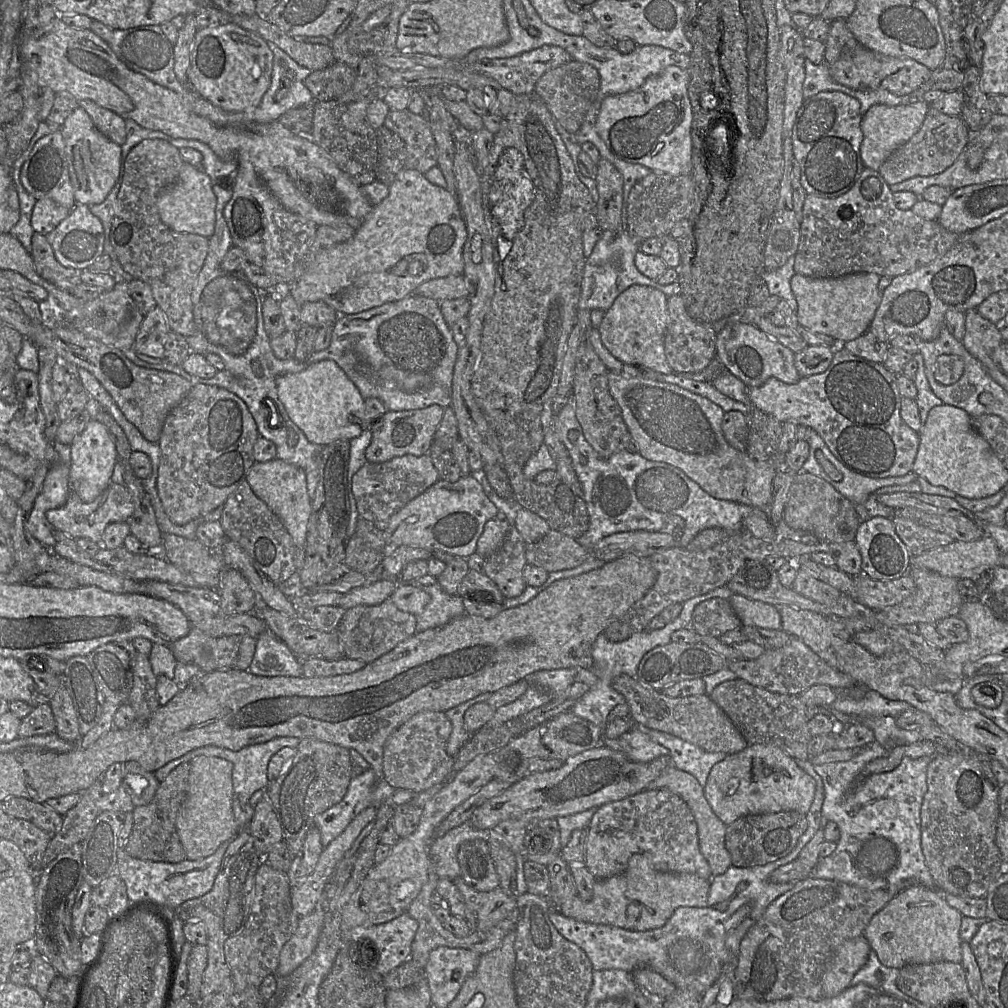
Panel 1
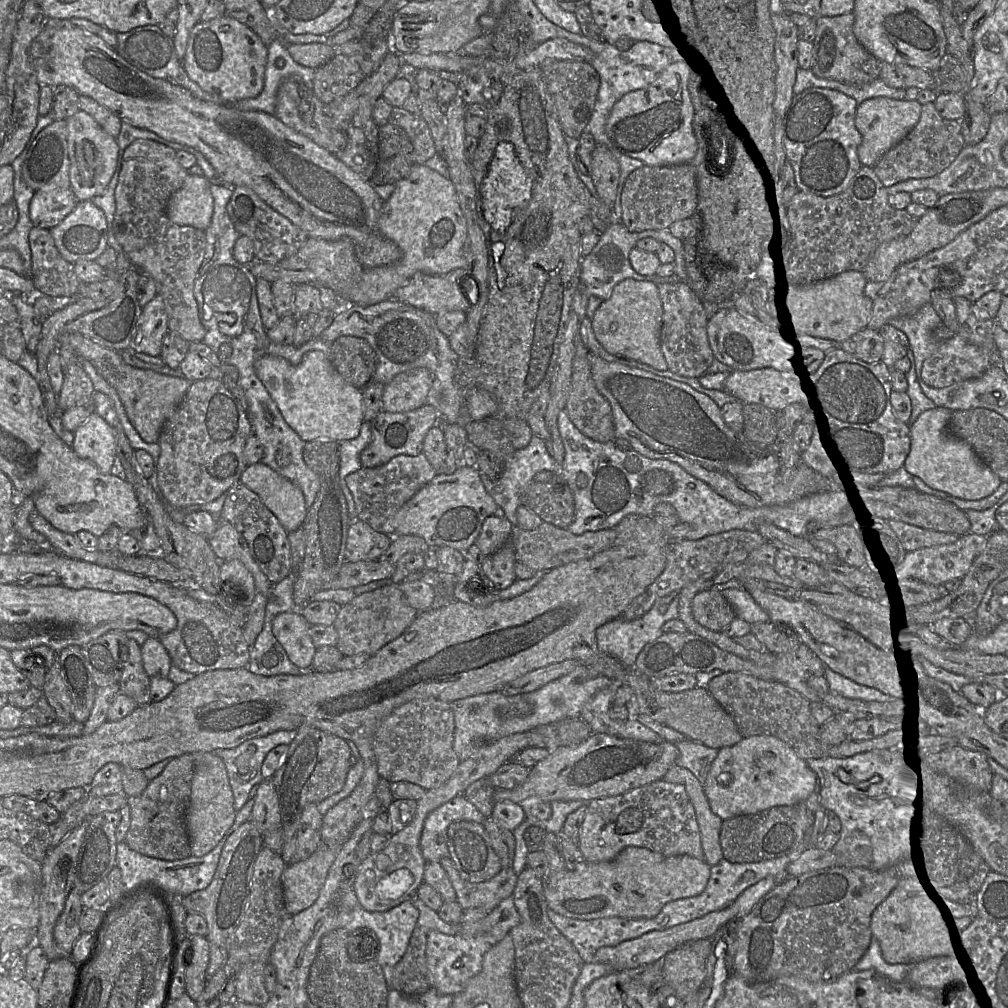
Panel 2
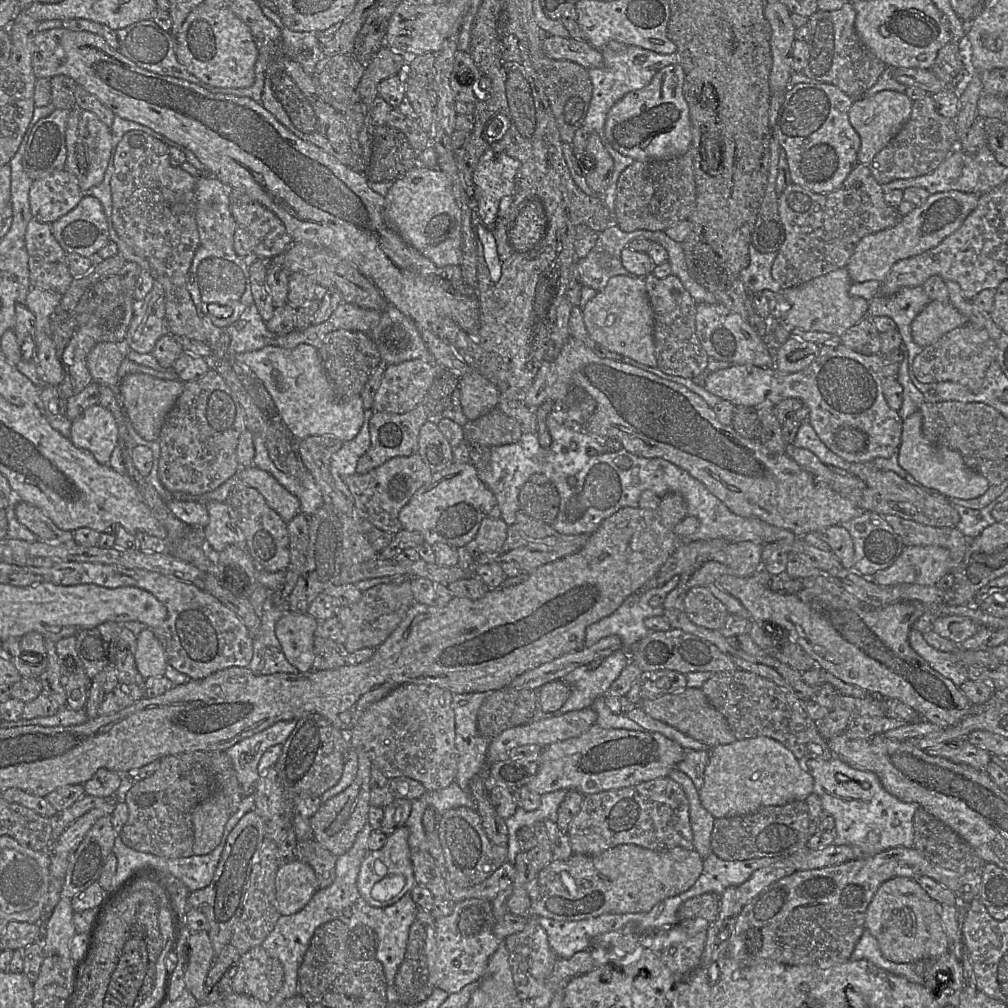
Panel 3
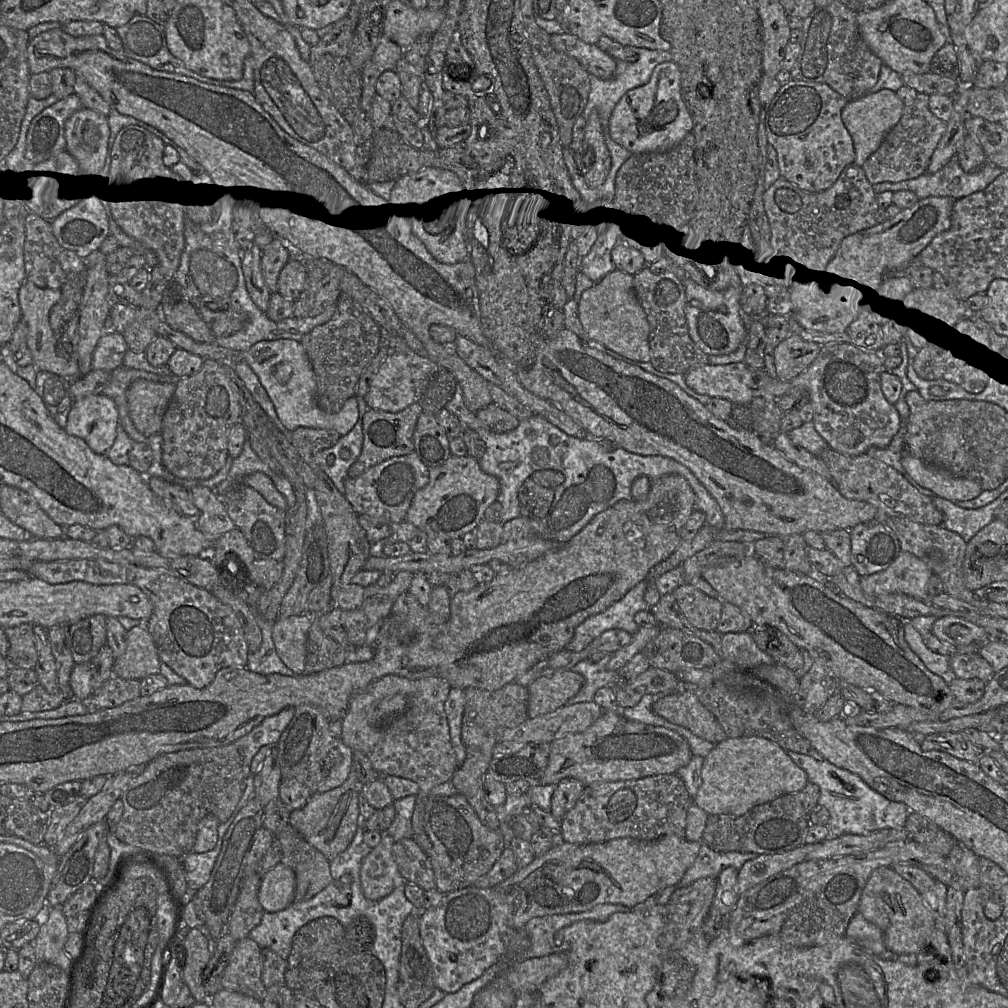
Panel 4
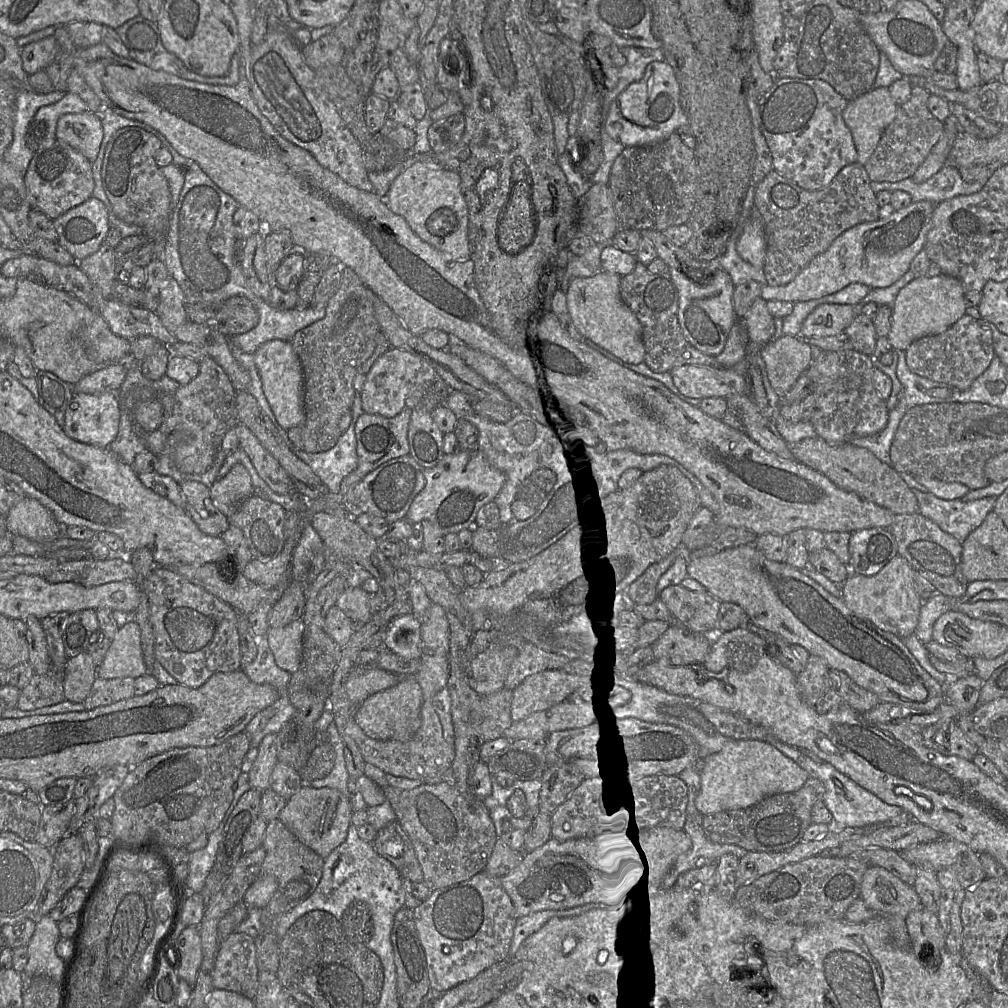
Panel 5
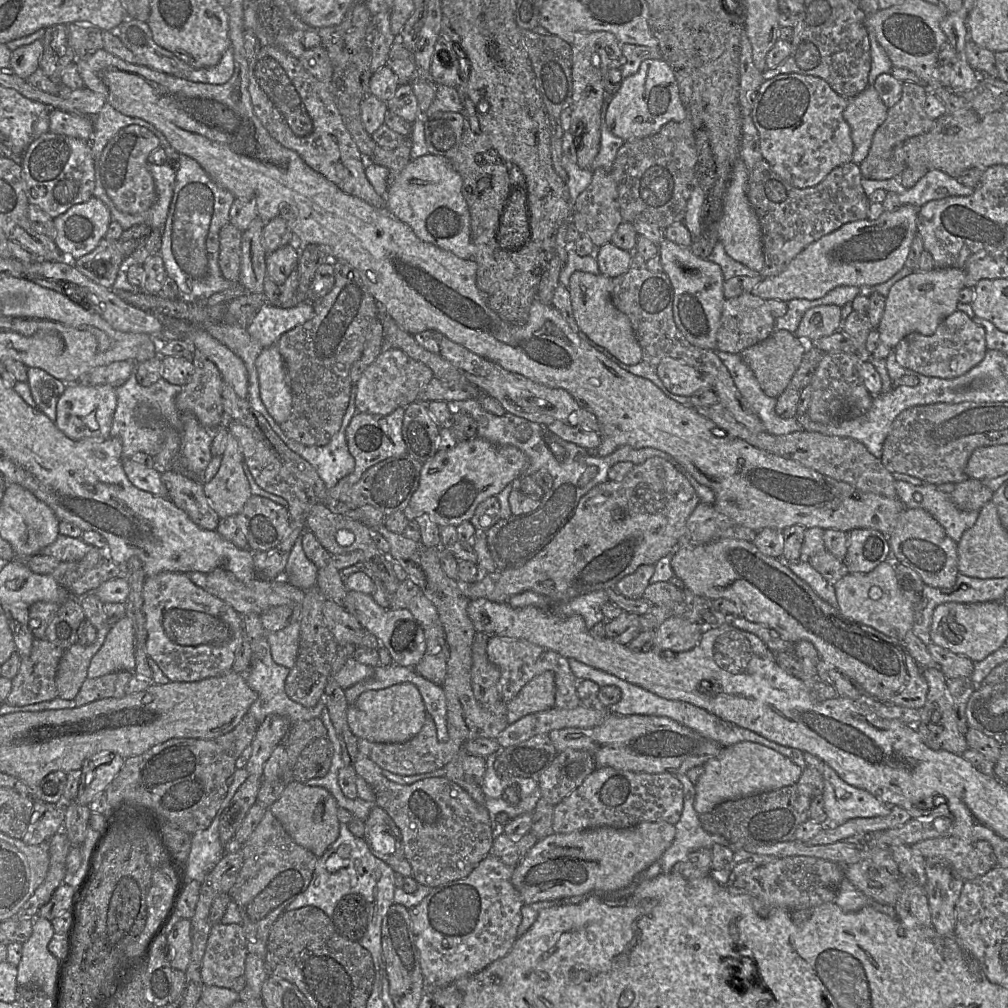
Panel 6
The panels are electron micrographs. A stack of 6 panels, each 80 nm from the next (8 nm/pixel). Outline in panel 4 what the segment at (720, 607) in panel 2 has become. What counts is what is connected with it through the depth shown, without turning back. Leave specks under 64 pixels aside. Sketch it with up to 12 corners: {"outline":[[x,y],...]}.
{"outline":[[687,583],[672,594],[691,625],[716,630],[723,607]]}

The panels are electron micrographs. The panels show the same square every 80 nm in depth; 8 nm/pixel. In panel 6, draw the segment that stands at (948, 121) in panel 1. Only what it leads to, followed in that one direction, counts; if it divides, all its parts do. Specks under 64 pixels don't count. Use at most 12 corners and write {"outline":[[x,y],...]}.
{"outline":[[902,84],[859,164],[865,179],[898,178],[902,143],[935,124],[922,86]]}

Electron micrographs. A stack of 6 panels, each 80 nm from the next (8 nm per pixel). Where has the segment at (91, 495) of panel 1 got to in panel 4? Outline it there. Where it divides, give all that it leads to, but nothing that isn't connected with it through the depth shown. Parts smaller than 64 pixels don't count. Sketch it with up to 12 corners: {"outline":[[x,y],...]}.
{"outline":[[115,402],[71,405],[66,432],[106,455],[119,427]]}

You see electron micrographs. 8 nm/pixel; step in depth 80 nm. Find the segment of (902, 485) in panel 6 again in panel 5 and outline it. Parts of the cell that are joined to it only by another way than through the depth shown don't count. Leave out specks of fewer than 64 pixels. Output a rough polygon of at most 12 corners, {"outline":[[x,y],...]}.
{"outline":[[912,489],[919,513],[963,543],[997,497],[944,500]]}

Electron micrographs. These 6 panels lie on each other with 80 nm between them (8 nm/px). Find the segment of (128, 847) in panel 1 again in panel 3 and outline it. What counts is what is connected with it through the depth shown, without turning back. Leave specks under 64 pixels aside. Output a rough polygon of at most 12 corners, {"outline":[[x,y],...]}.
{"outline":[[225,751],[159,760],[122,790],[129,848],[190,857],[192,814],[242,791]]}

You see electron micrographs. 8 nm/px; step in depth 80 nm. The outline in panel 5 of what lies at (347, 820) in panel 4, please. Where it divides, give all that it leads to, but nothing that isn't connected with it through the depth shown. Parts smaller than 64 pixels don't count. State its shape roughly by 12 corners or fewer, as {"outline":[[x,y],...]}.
{"outline":[[302,786],[278,819],[323,859],[353,812],[333,788]]}

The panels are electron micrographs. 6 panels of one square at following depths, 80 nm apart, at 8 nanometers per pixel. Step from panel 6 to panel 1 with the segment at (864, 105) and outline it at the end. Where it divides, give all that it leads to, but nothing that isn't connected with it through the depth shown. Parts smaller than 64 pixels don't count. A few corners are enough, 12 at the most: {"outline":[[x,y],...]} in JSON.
{"outline":[[871,106],[862,115],[864,166],[878,171],[920,129],[929,106]]}

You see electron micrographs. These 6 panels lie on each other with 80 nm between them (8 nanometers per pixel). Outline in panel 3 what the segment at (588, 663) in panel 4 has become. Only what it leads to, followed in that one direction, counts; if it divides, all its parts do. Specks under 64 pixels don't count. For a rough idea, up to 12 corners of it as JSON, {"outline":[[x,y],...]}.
{"outline":[[620,649],[596,668],[582,665],[562,680],[571,695],[559,710],[538,707],[540,721],[591,707],[630,662]]}

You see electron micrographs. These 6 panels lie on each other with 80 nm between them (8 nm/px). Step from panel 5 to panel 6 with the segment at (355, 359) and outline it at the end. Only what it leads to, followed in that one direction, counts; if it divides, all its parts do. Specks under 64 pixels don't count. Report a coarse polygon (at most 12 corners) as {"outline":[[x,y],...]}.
{"outline":[[332,262],[313,318],[275,343],[292,394],[279,425],[305,446],[340,430],[377,302]]}

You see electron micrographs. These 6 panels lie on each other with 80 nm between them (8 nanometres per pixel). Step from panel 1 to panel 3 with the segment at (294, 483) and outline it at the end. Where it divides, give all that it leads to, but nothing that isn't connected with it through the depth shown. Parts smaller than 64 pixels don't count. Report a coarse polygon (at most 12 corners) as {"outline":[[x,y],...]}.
{"outline":[[248,466],[241,482],[256,489],[287,524],[299,499],[271,474]]}

